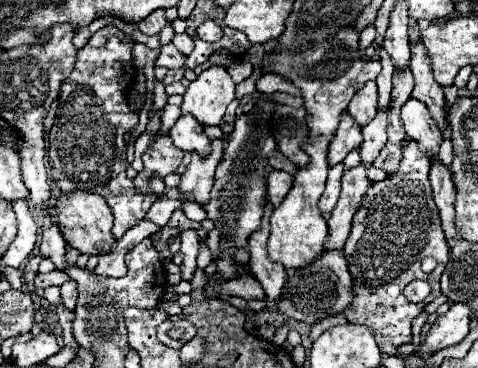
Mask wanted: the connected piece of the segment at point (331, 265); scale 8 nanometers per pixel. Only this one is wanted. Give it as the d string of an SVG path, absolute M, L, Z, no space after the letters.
M327 250L323 252L321 260L315 260L315 264L309 264L307 268L299 268L289 274L283 294L277 302L277 308L289 318L295 318L305 324L315 324L321 318L343 314L345 308L351 306L351 300L355 300L355 294L353 294L353 278L347 268L347 260L341 250Z

